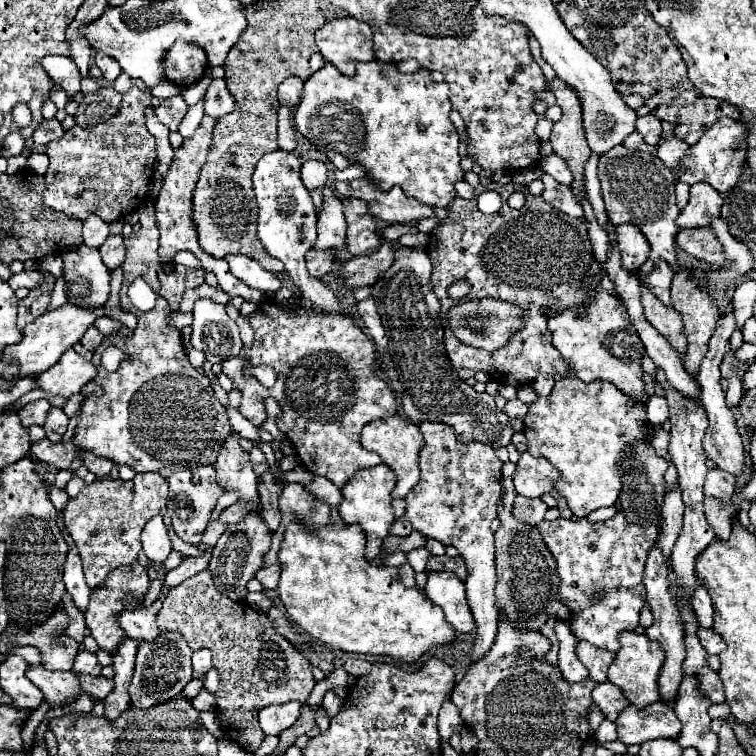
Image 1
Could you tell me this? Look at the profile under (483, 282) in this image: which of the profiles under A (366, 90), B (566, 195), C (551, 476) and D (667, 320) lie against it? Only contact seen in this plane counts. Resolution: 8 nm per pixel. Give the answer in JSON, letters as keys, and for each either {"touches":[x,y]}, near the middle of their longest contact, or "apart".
{"A":{"touches":[450,201]},"B":{"touches":[559,209]},"C":"apart","D":"apart"}

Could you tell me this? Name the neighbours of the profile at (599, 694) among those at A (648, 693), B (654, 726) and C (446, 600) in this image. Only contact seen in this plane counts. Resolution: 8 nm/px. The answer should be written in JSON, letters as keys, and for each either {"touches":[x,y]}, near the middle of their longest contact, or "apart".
{"A":{"touches":[621,691]},"B":{"touches":[621,711]},"C":"apart"}

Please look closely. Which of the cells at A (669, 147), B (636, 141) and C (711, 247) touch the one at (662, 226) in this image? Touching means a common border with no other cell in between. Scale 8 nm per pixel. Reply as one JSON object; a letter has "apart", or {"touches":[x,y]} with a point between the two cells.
{"A":{"touches":[665,164]},"B":{"touches":[636,150]},"C":{"touches":[675,238]}}

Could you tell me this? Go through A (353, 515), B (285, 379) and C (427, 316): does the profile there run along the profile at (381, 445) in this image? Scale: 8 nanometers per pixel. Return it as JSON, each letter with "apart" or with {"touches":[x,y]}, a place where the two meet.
{"A":{"touches":[395,475]},"B":{"touches":[361,432]},"C":{"touches":[408,419]}}

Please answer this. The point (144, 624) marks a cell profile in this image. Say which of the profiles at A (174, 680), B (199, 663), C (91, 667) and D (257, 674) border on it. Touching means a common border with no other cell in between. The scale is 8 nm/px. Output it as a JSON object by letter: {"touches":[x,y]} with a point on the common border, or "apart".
{"A":{"touches":[150,641]},"B":"apart","C":"apart","D":{"touches":[155,618]}}

